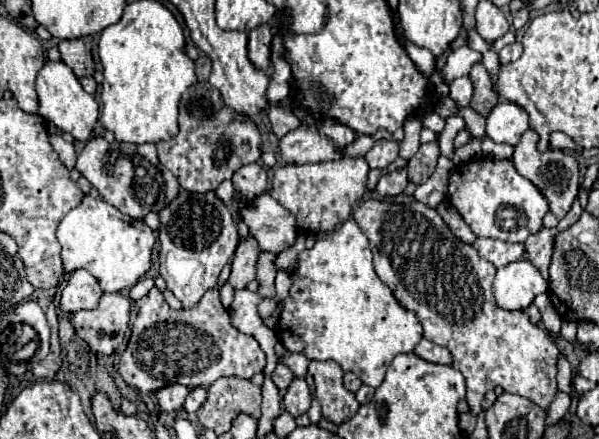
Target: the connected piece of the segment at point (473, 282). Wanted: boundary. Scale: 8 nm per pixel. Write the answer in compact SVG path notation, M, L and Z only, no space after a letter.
M369 198L353 210L353 220L371 242L373 266L377 276L391 288L393 296L405 310L417 314L423 326L423 336L435 344L449 348L449 352L453 354L453 368L459 370L467 382L467 404L471 406L471 414L481 412L481 400L485 392L493 390L495 386L503 386L505 392L529 398L545 410L549 408L557 392L555 360L559 348L555 340L545 328L531 324L525 312L509 312L497 306L491 292L495 266L479 258L477 250L471 244L455 238L437 210L421 202L397 204Z

